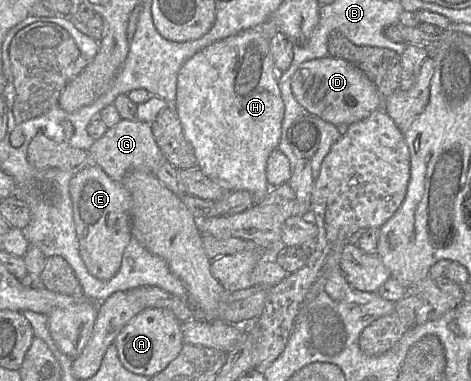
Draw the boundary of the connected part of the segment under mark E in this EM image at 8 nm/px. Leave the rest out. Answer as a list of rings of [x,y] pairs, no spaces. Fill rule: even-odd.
[[[96,164],[84,167],[72,178],[70,195],[80,255],[94,277],[109,280],[119,271],[123,253],[132,236],[132,196],[121,183],[113,181]]]

